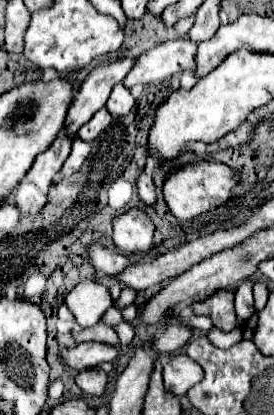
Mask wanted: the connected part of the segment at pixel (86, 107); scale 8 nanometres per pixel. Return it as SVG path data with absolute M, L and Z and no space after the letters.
M114 58L114 60L108 60L100 66L96 66L88 78L84 80L84 84L80 86L80 90L76 92L74 96L74 102L68 110L68 116L64 120L64 128L62 132L66 136L76 136L78 128L88 122L90 116L94 116L96 110L100 110L112 88L122 82L122 78L128 74L128 70L132 68L132 62L134 60L124 60L124 58Z

